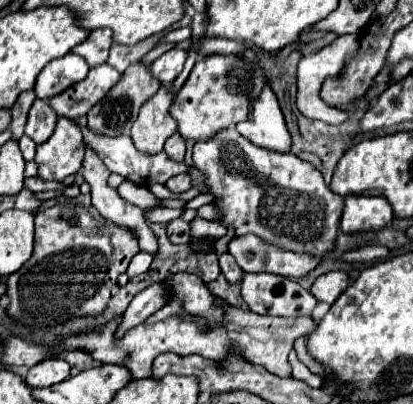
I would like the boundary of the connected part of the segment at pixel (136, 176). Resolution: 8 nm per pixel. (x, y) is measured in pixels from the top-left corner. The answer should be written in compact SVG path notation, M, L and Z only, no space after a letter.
M86 126L82 128L82 134L84 134L84 142L96 150L96 154L102 158L102 162L108 166L110 172L116 172L116 174L124 176L126 180L130 180L130 182L134 182L134 184L140 184L140 186L148 186L148 184L152 184L152 182L166 184L166 180L168 180L170 176L184 174L184 172L190 172L190 170L192 170L192 166L188 166L186 162L170 160L170 158L166 156L166 152L158 152L158 154L138 152L138 148L134 148L130 136L108 138L108 136L100 136L100 134L90 132Z

